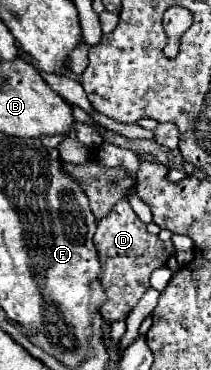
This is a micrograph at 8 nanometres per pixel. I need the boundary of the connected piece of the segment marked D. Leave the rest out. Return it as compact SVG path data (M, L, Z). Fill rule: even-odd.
M130 188L130 192L98 222L98 230L94 234L96 248L100 250L100 260L104 262L102 282L108 298L104 302L104 308L100 308L100 314L106 322L126 318L144 290L150 286L150 272L162 266L162 262L166 262L176 252L172 242L162 242L158 236L146 230L146 224L136 216L128 202L130 194L134 194L134 188Z

